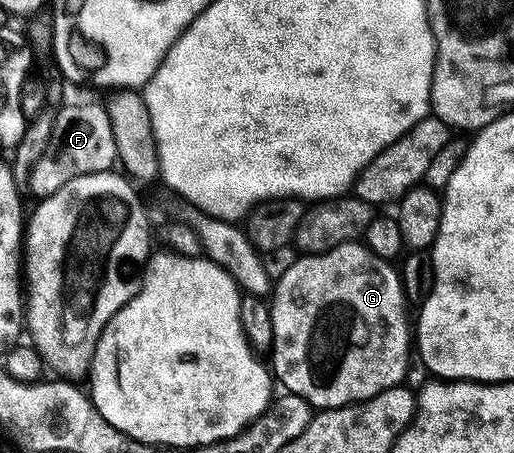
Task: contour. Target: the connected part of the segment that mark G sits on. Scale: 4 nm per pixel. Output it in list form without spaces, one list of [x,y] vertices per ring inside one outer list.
[[[360,240],[356,241],[345,241],[339,247],[331,247],[331,251],[323,251],[322,253],[307,253],[298,256],[298,261],[293,261],[285,270],[281,273],[281,278],[276,278],[275,284],[272,286],[271,294],[271,323],[273,324],[273,343],[271,346],[271,354],[273,353],[273,365],[271,361],[271,373],[274,378],[279,382],[280,388],[282,385],[282,390],[285,393],[294,393],[299,395],[310,407],[314,410],[320,411],[322,409],[338,409],[344,405],[356,405],[359,401],[370,401],[375,395],[379,395],[383,391],[387,391],[391,387],[402,384],[405,380],[405,373],[408,371],[411,364],[411,358],[409,358],[409,353],[411,357],[411,313],[409,317],[409,309],[411,309],[410,302],[405,299],[405,292],[401,286],[401,274],[390,262],[384,261],[379,255],[375,255],[369,246],[362,243]]]

